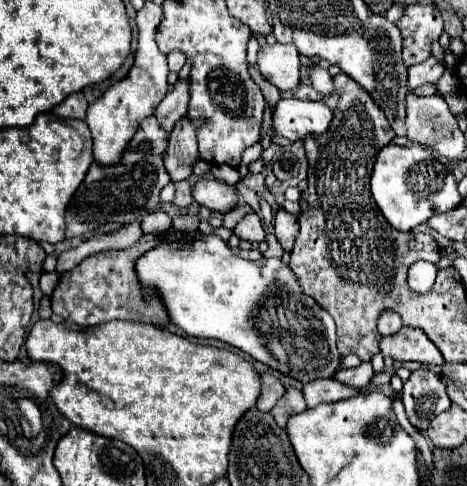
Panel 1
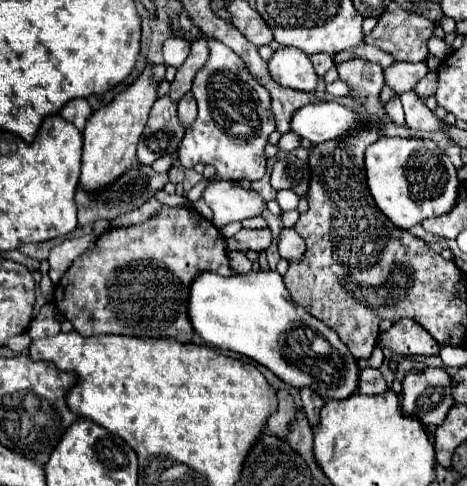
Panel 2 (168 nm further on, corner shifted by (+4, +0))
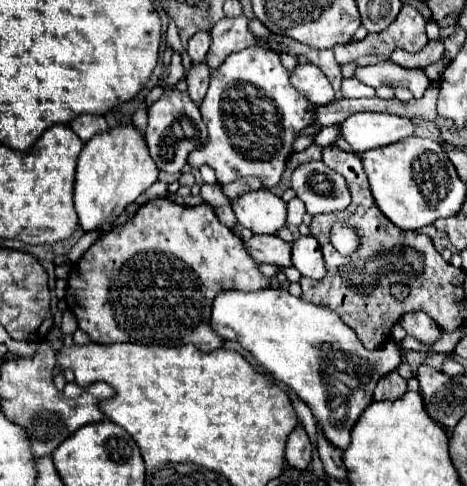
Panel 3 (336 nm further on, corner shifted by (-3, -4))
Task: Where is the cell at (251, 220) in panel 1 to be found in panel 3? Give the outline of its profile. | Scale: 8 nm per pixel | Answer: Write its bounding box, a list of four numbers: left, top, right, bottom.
[247,236,291,268]

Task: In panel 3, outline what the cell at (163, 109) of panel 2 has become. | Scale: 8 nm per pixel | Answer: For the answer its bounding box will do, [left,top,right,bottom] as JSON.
[145,88,207,174]

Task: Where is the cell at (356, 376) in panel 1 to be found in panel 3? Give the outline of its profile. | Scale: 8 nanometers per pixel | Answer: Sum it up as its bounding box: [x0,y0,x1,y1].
[375,372,407,400]

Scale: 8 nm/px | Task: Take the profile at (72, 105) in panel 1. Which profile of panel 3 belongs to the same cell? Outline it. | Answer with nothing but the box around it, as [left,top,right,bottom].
[69,114,109,142]

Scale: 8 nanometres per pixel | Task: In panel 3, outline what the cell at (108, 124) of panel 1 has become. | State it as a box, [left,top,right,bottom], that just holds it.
[75,124,159,232]

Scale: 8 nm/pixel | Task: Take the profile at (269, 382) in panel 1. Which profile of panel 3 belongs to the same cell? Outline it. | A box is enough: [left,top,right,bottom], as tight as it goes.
[287,426,311,470]

